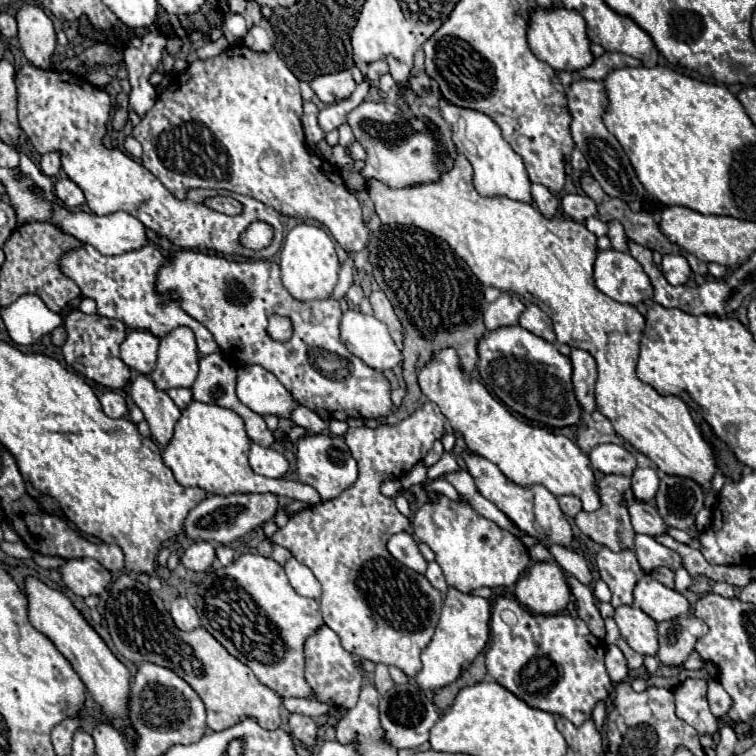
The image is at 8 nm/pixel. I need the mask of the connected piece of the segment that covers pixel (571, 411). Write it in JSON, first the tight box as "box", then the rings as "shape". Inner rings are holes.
{"box":[478,325,582,429],"shape":[[[520,325],[500,327],[478,343],[478,373],[484,385],[518,415],[548,427],[564,429],[582,423],[582,407],[572,387],[572,363],[552,343],[536,337]]]}

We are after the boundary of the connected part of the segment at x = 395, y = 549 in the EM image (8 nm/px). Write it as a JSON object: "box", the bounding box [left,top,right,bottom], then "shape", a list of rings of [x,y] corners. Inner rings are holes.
{"box":[388,533,426,573],"shape":[[[396,533],[388,541],[388,551],[410,569],[416,569],[418,573],[426,573],[426,559],[422,557],[416,539],[410,533]]]}

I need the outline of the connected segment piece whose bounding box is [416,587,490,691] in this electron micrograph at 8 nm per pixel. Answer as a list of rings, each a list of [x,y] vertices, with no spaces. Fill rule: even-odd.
[[[448,587],[446,601],[442,607],[440,623],[428,647],[422,651],[422,671],[416,675],[416,683],[422,689],[438,691],[444,685],[450,685],[460,677],[464,669],[470,667],[474,657],[486,649],[490,637],[490,603],[484,597],[460,593],[454,587]]]

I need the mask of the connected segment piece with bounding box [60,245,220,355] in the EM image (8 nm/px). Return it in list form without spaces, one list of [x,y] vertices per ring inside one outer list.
[[[84,245],[76,251],[64,253],[60,259],[62,273],[68,275],[80,287],[84,297],[90,297],[96,301],[100,315],[110,317],[110,319],[118,319],[130,329],[146,329],[156,337],[164,337],[172,329],[184,325],[194,331],[197,348],[202,355],[220,351],[220,349],[216,349],[216,341],[212,341],[212,335],[208,333],[208,329],[202,323],[188,317],[180,309],[180,305],[176,305],[176,301],[168,301],[168,299],[164,301],[162,297],[158,297],[154,293],[156,269],[160,269],[162,263],[164,263],[164,255],[152,245],[144,245],[136,251],[128,251],[118,257],[100,255],[94,247]]]

